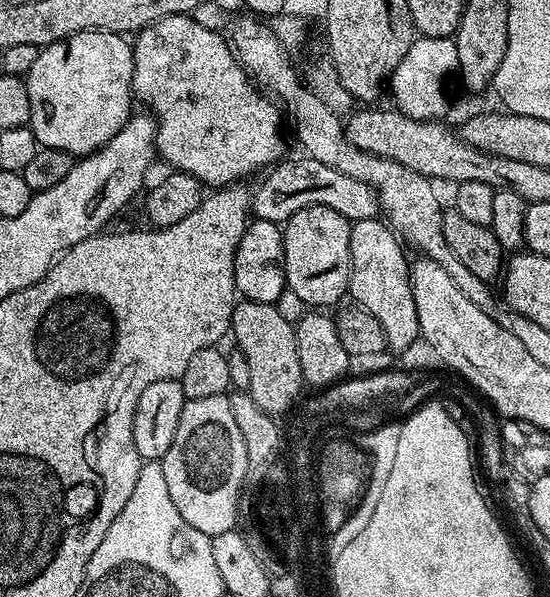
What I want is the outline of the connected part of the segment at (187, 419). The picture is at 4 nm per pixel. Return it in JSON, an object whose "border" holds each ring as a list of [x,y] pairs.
{"border":[[[225,395],[186,399],[175,441],[160,464],[171,501],[187,525],[210,537],[238,526],[237,503],[246,486],[247,450]]]}

